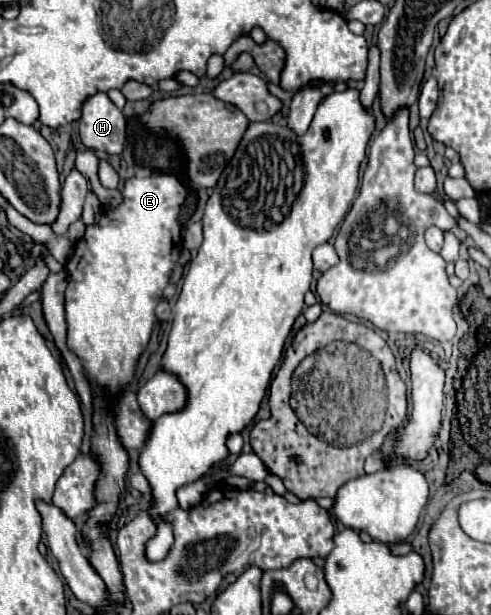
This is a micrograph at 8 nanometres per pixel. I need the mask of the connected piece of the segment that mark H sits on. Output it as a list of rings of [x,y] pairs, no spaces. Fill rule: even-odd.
[[[105,92],[89,96],[79,120],[81,142],[97,152],[119,154],[125,144],[125,116]]]

